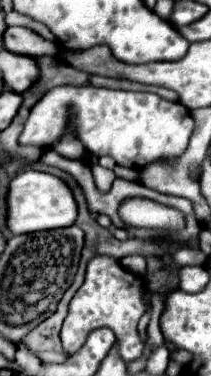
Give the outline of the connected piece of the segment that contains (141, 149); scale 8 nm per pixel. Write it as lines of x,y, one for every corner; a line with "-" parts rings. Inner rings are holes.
54,87
30,111
20,143
50,147
68,125
74,125
78,139
94,155
110,155
118,165
142,169
150,163
172,163
188,147
194,121
182,103
170,103
154,93
100,87

